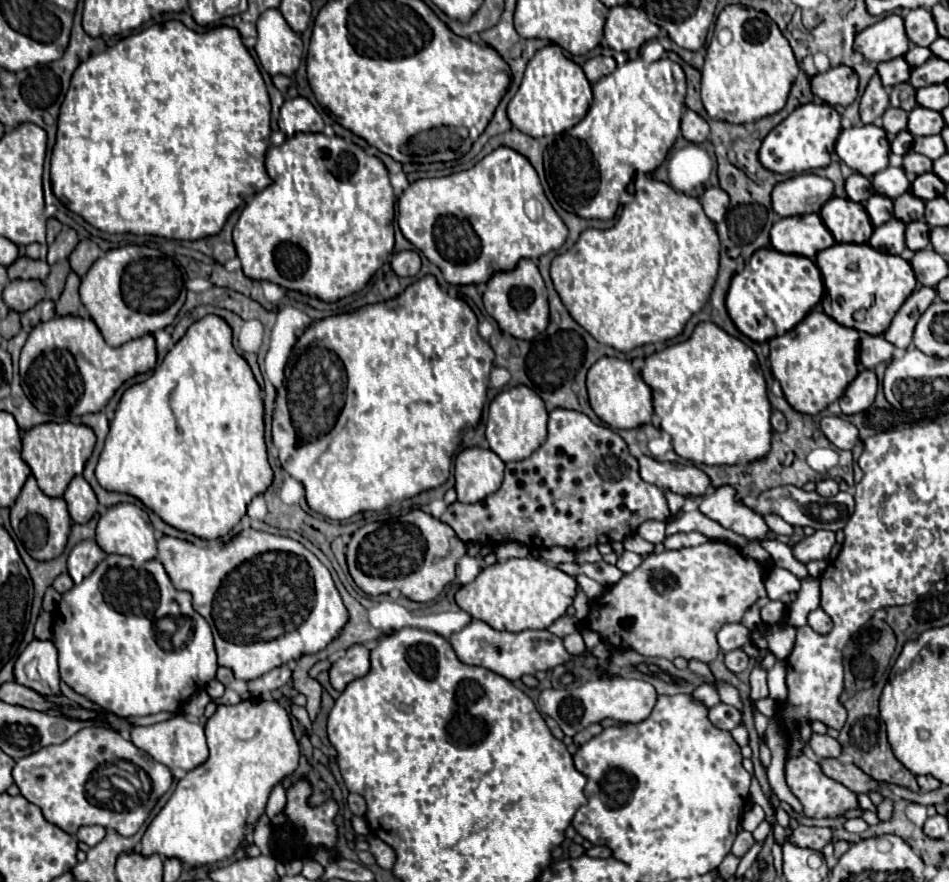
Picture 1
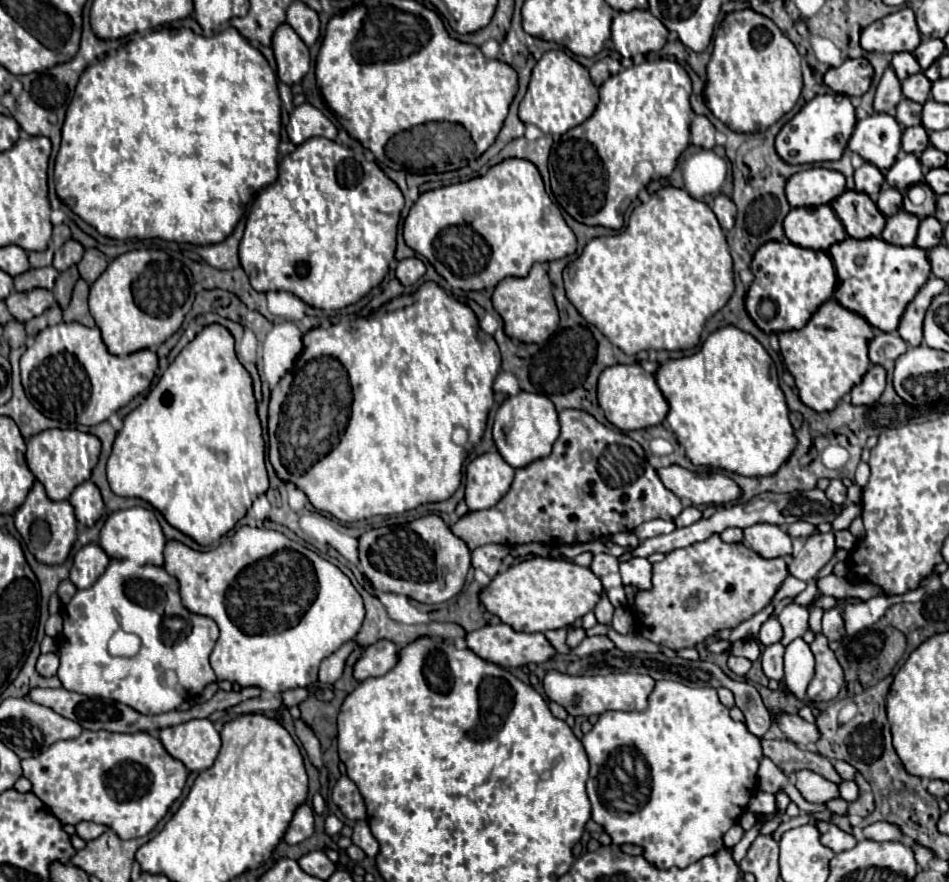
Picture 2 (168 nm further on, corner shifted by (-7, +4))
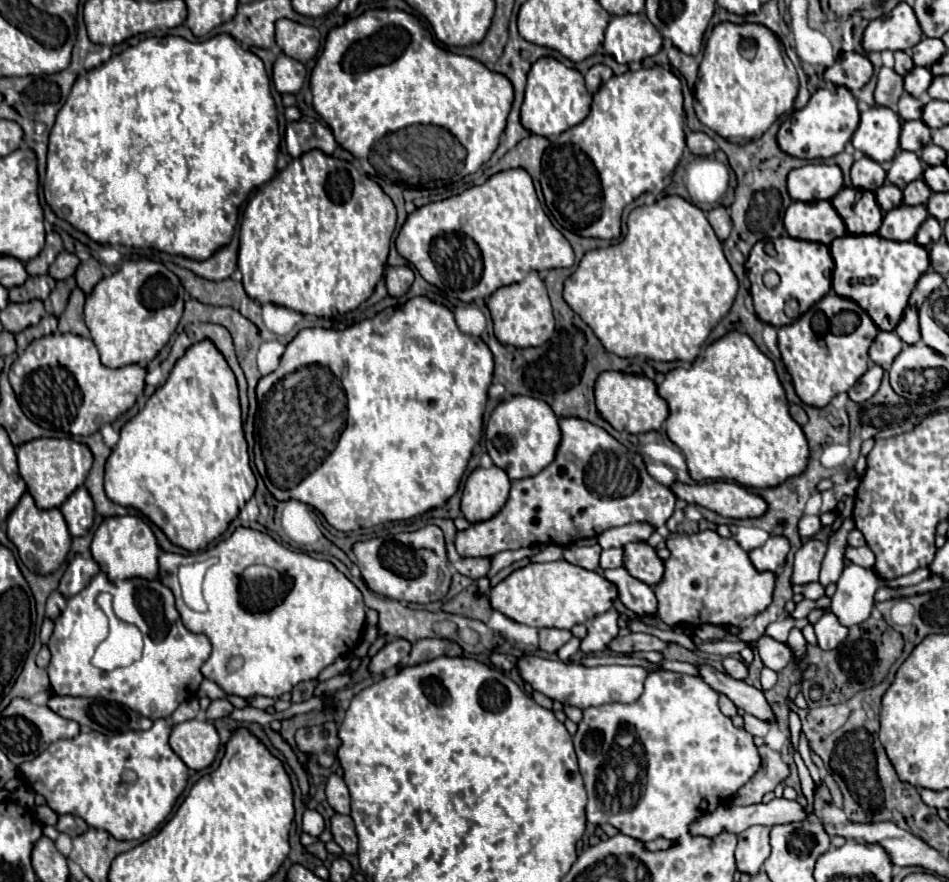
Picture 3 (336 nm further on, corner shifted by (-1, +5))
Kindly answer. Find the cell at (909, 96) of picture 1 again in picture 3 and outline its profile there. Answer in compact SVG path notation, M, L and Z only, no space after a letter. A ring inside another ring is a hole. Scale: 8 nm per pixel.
M914 67L908 75L904 75L904 91L912 97L924 97L926 89L932 83L932 73L926 67Z

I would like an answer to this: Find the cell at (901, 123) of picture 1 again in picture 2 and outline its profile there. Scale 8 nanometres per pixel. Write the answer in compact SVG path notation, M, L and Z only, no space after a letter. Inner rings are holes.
M902 98L898 108L896 108L896 120L908 128L908 126L916 126L922 122L922 104L918 102L910 102L908 98Z

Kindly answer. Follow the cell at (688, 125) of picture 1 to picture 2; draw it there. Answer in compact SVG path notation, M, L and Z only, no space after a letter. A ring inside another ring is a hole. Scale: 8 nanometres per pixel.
M696 116L696 118L692 120L690 136L692 136L692 144L694 144L694 146L714 148L714 146L716 146L714 134L716 134L716 128L710 124L710 120L708 120L706 116Z

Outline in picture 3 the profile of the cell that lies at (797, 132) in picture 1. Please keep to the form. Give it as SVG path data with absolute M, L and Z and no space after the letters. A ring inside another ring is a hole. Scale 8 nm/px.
M826 87L818 89L804 109L794 111L778 131L778 145L784 153L798 159L828 159L844 151L852 133L858 127L860 111L856 99L846 87Z

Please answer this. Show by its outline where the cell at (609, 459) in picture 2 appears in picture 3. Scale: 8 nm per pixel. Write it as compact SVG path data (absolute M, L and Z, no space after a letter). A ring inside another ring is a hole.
M562 417L560 429L562 429L562 441L558 445L554 461L548 467L544 467L538 475L512 481L508 501L492 519L472 523L466 531L456 533L454 543L460 557L484 557L484 555L492 557L504 549L534 547L536 543L566 547L570 543L576 543L578 539L598 537L602 531L610 527L628 525L636 521L646 521L656 527L666 525L666 521L674 513L676 495L668 487L650 477L638 453L628 451L610 433L578 417Z

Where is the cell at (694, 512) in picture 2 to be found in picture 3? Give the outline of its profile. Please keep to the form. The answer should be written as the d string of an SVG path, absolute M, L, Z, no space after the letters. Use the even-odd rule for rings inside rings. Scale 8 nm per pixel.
M706 529L690 535L668 537L666 547L670 557L664 561L664 575L654 585L658 609L654 613L666 625L742 625L746 619L764 611L774 593L776 575L758 571L748 553L732 539L720 537L716 531Z

